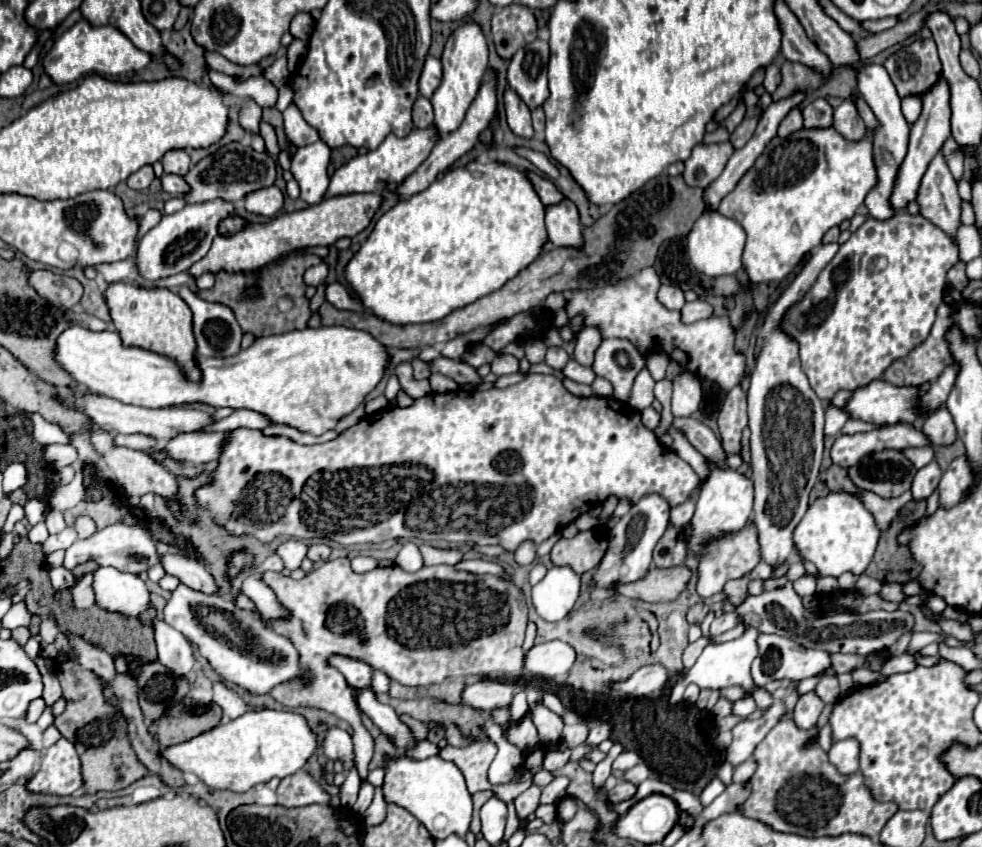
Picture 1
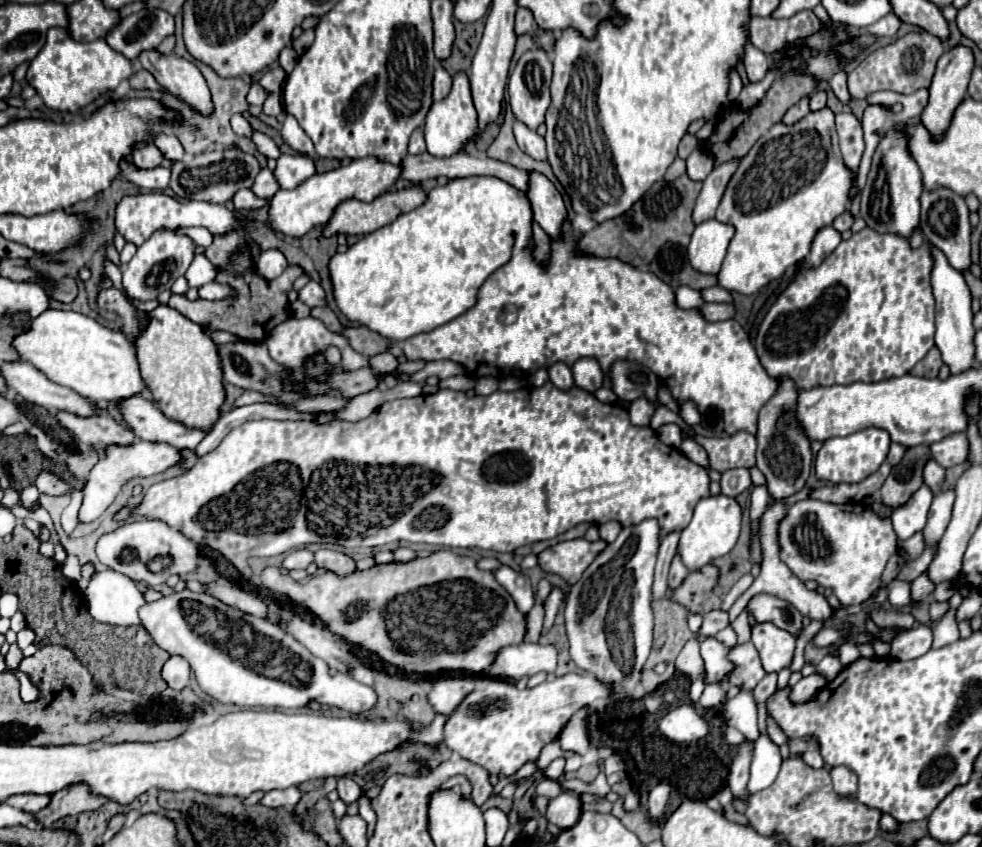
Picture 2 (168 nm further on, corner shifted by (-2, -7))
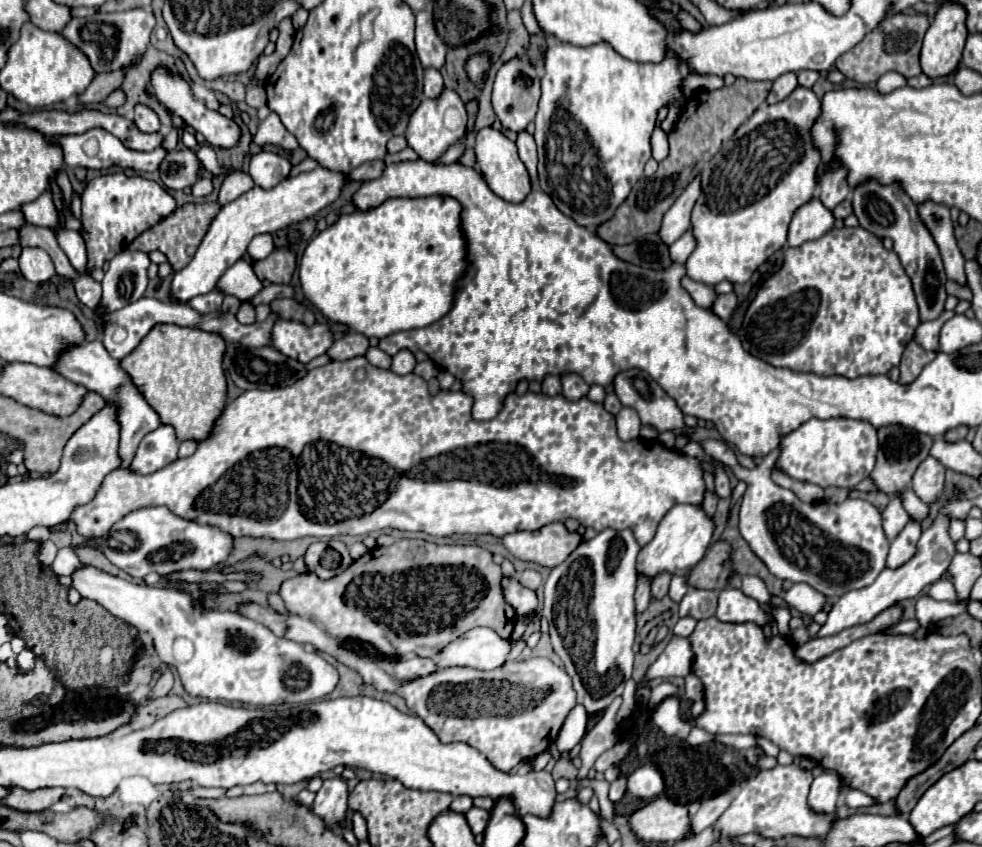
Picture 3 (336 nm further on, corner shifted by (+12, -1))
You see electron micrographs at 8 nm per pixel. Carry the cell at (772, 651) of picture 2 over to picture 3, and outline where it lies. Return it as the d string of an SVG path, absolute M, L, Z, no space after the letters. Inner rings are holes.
M724 588L718 594L716 618L722 622L756 622L760 626L772 622L770 614L766 614L754 598L746 596L738 588Z

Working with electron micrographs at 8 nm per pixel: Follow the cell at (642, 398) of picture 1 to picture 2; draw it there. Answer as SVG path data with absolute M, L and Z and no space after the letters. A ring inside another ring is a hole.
M638 398L634 402L630 402L630 408L628 408L628 414L630 414L630 420L634 426L648 426L650 424L650 418L654 414L656 406L652 400L648 398Z

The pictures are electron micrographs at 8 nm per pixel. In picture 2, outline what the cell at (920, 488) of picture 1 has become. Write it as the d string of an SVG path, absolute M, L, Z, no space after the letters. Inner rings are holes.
M922 484L922 488L918 488L918 492L914 492L904 506L898 506L894 510L892 526L896 530L898 540L908 540L910 536L914 536L926 526L932 498L934 498L934 492L930 490L930 486Z

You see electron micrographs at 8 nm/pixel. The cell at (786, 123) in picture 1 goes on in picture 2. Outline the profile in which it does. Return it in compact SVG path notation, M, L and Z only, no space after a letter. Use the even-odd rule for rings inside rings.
M802 98L798 104L794 104L794 106L786 112L786 116L782 118L782 122L784 122L784 124L796 124L796 122L802 120L808 112L810 112L810 110L808 110L808 98Z

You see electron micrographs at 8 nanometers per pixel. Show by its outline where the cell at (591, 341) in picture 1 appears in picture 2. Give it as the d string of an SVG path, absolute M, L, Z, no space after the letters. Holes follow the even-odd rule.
M594 358L576 360L572 366L572 372L574 372L574 384L588 392L598 390L604 382L604 372L602 372L598 360L594 360Z

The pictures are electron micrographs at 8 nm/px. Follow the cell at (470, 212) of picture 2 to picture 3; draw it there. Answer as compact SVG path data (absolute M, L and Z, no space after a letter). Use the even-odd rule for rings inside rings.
M450 196L388 198L370 210L342 214L332 226L318 232L306 246L298 276L304 296L328 318L364 336L384 338L400 330L424 328L452 308L458 278L466 270L466 240L460 230L458 200Z

